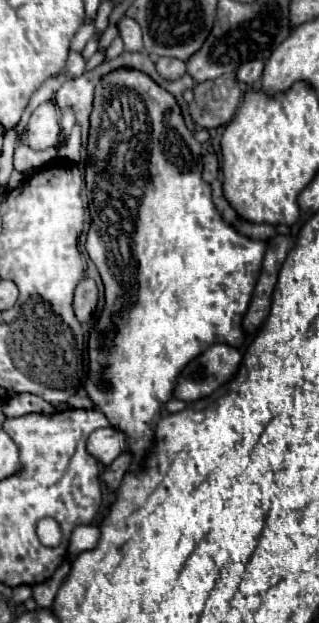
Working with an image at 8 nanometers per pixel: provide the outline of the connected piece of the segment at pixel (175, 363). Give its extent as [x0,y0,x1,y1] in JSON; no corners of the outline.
[85,68,265,462]

